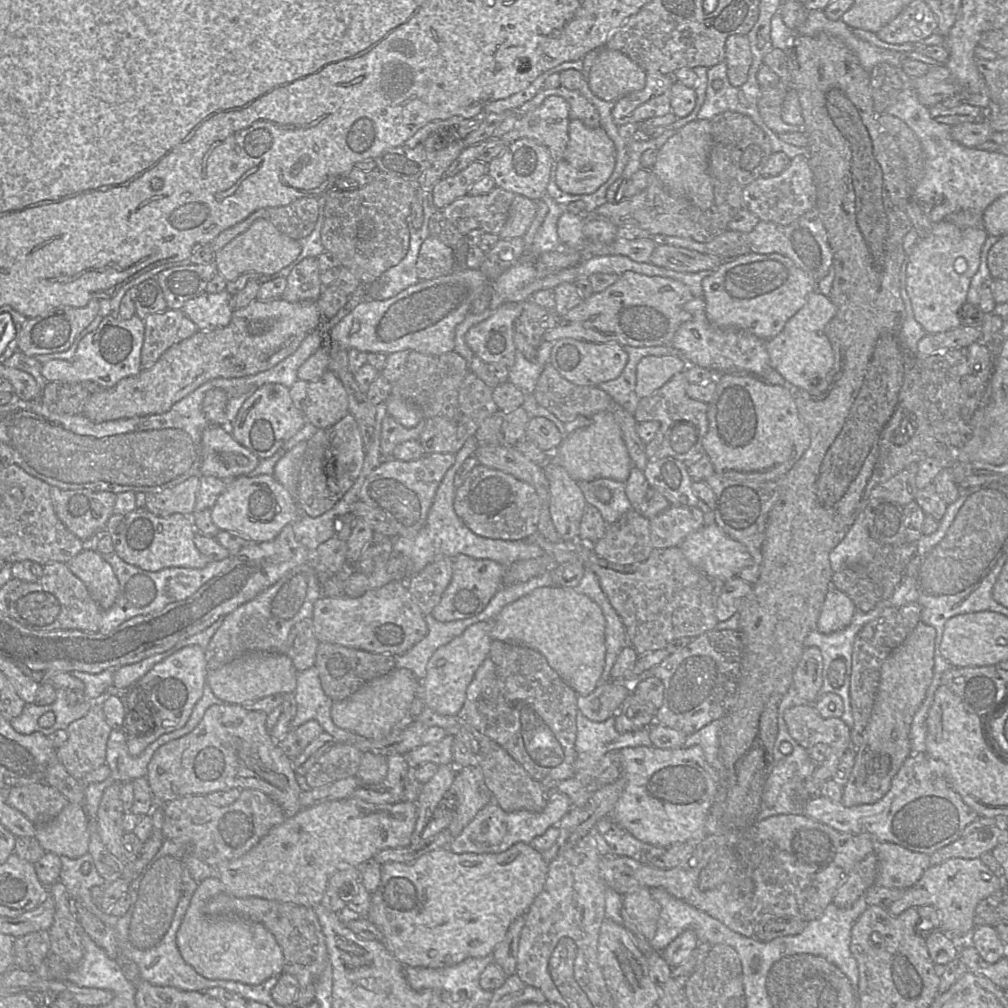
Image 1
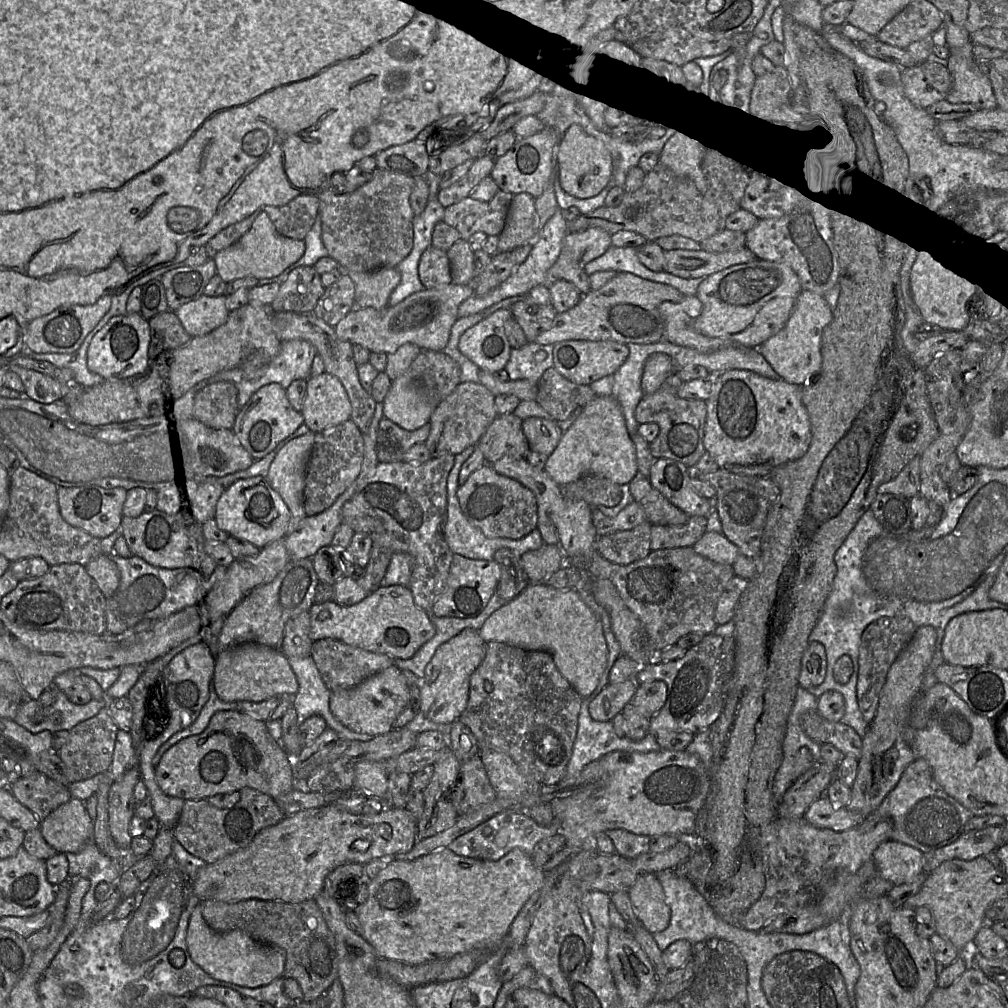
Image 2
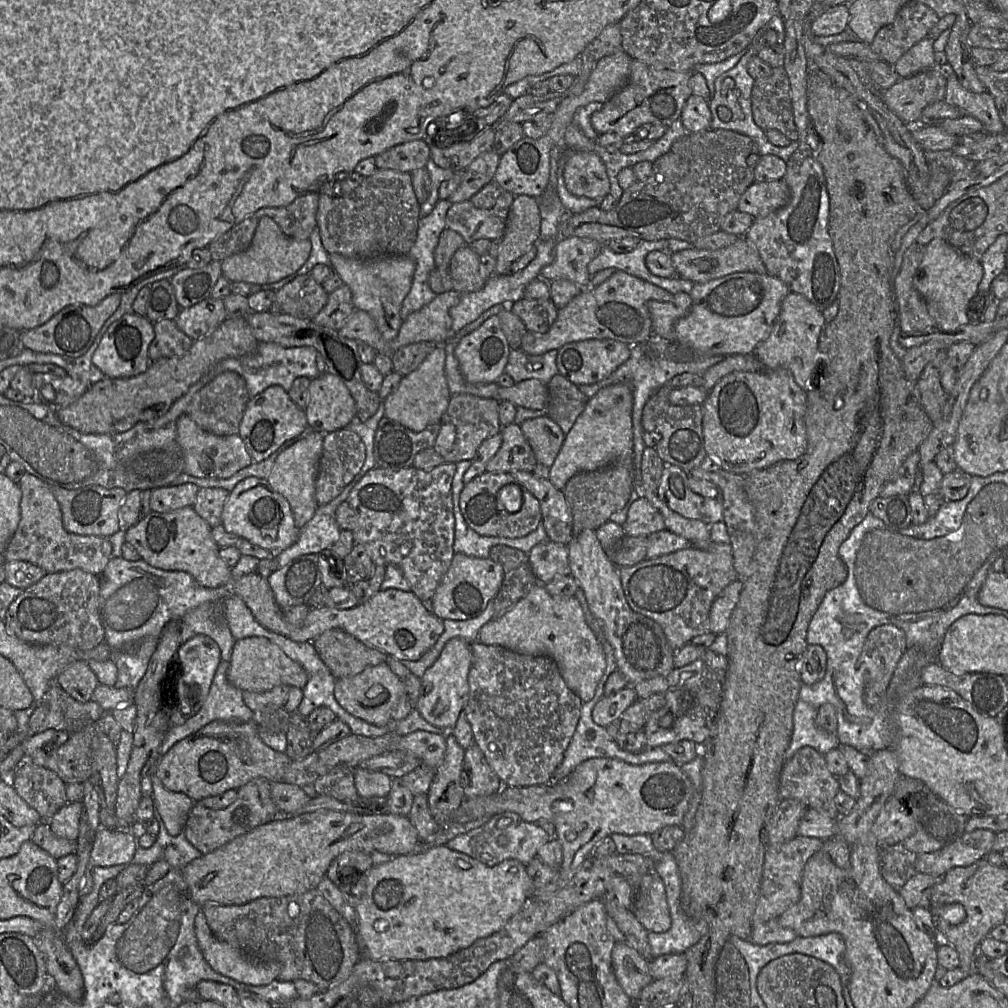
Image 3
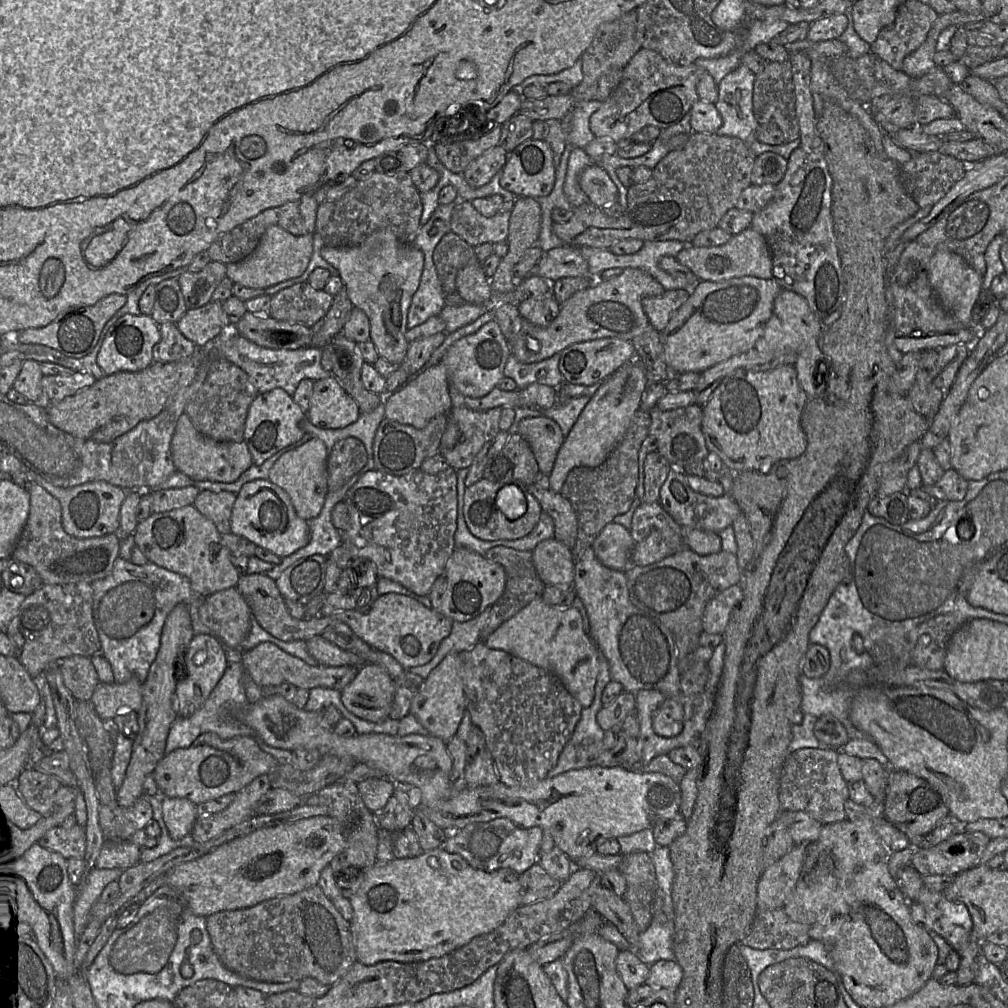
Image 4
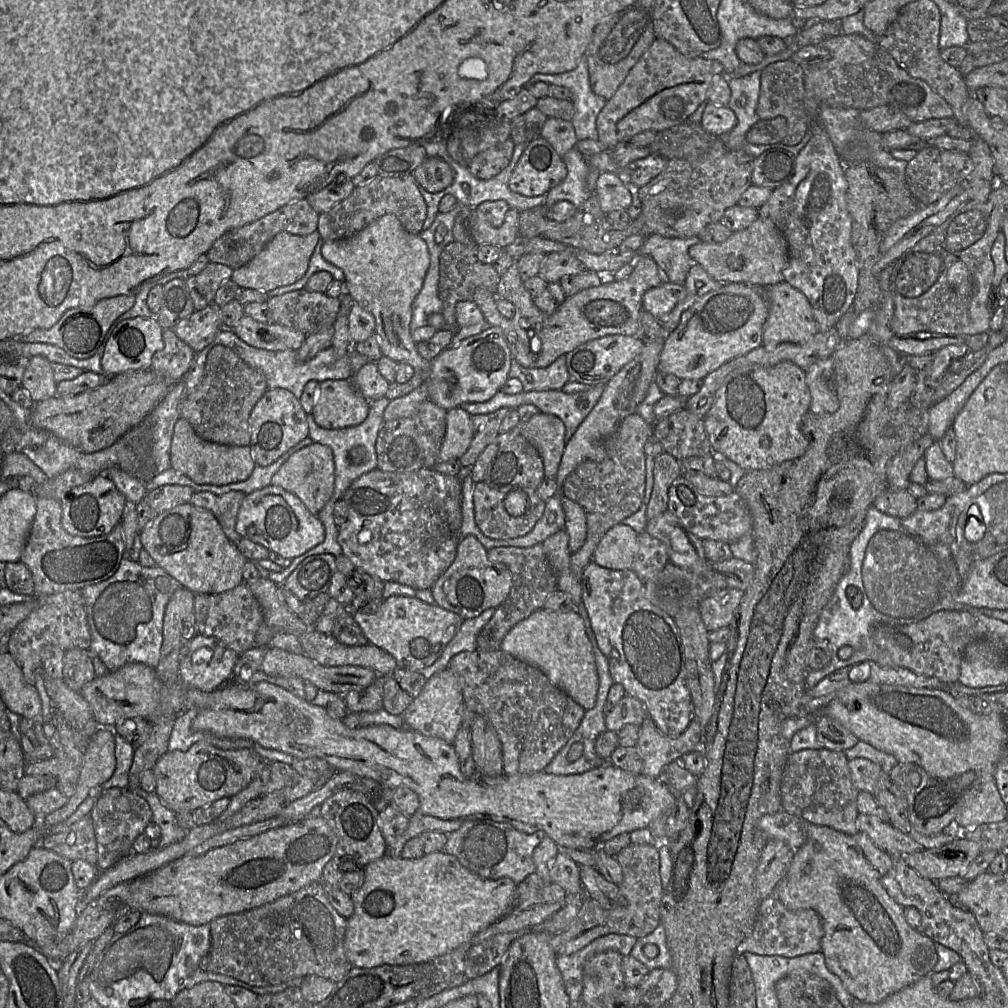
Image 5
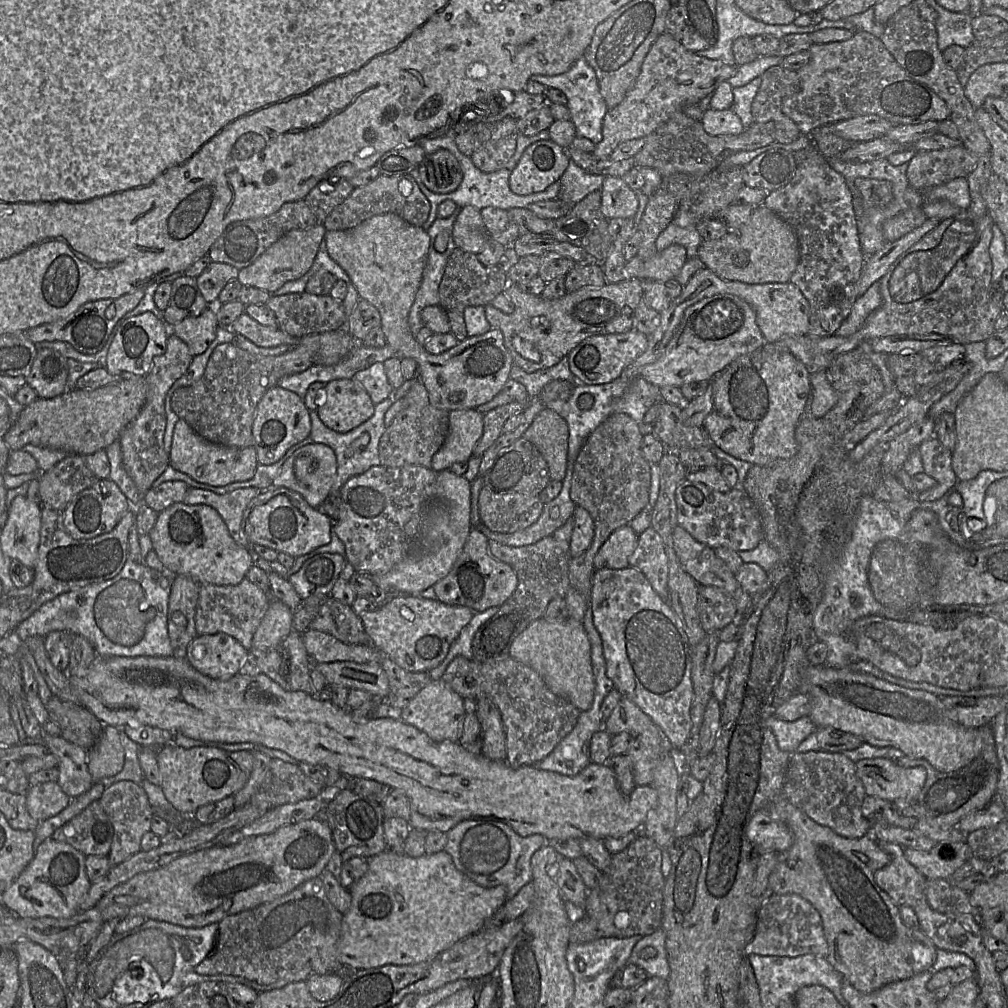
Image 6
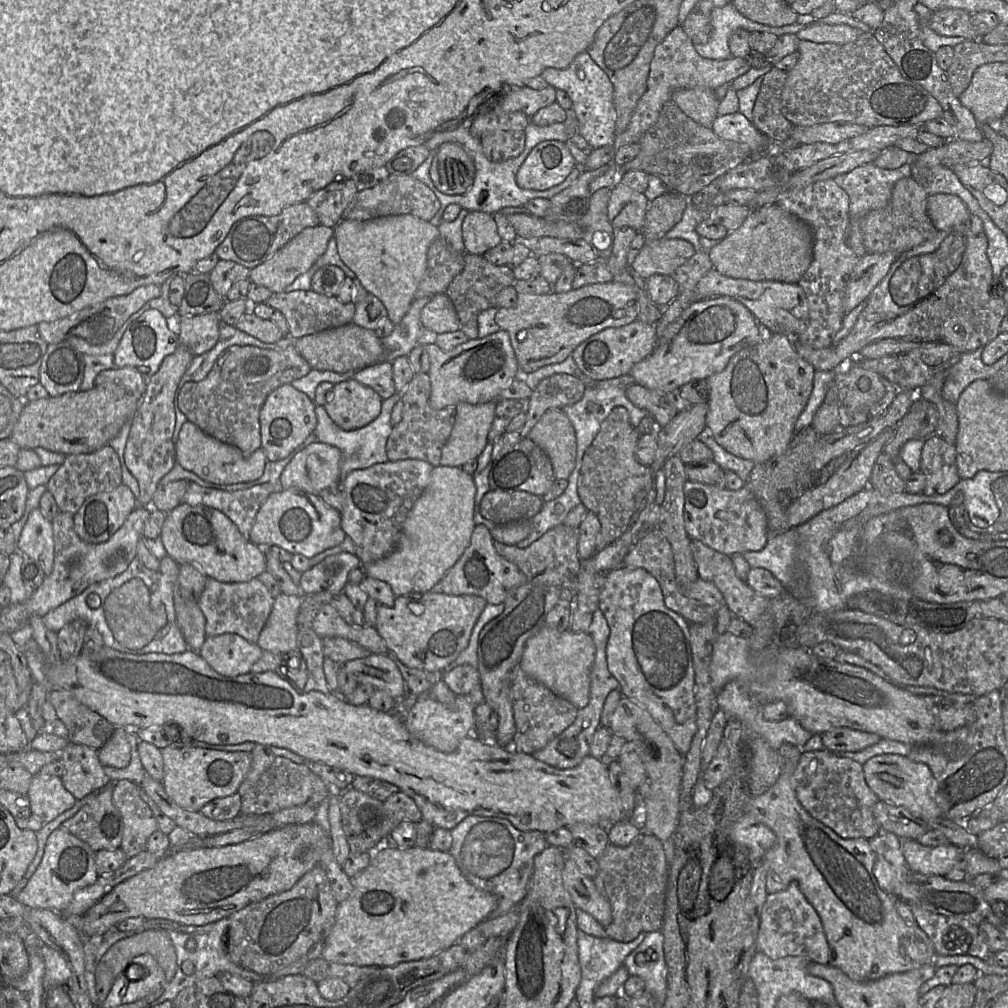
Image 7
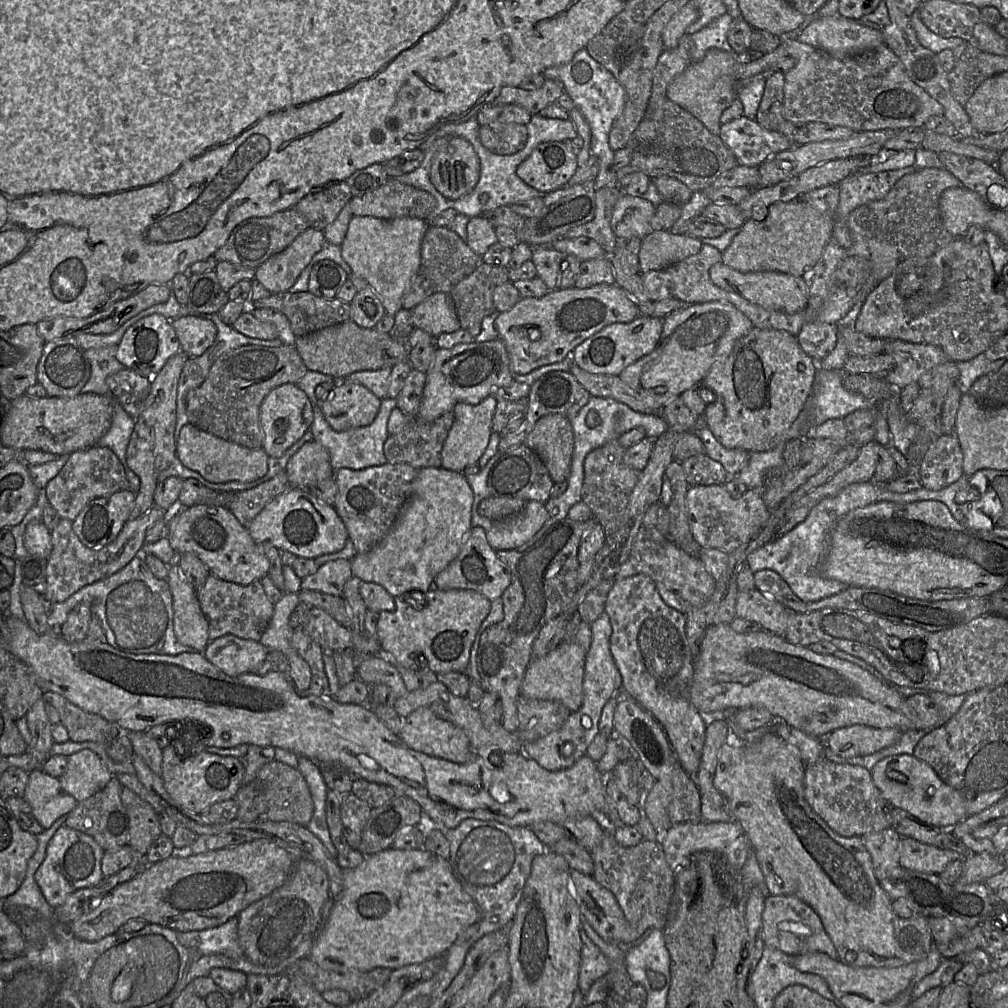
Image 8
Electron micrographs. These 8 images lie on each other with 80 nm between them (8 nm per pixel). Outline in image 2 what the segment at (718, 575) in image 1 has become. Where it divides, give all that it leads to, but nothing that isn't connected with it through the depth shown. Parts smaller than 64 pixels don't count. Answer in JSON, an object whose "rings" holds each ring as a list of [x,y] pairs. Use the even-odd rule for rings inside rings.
{"rings":[[[706,531],[692,546],[694,551],[714,562],[732,565],[739,550],[721,532]]]}

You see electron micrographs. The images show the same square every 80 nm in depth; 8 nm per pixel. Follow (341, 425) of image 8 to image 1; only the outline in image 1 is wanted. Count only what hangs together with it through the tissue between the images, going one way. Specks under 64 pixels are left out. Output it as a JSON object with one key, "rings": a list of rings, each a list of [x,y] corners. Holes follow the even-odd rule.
{"rings":[[[327,370],[320,378],[307,383],[306,397],[302,414],[306,425],[316,429],[333,426],[349,413],[349,402],[346,390],[337,375]]]}

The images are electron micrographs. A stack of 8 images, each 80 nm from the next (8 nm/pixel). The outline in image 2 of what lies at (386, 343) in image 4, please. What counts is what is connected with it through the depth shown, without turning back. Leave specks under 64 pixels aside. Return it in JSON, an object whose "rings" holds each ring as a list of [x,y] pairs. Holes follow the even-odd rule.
{"rings":[[[396,267],[371,272],[345,271],[355,285],[355,309],[382,309],[389,305],[389,297],[401,281]]]}

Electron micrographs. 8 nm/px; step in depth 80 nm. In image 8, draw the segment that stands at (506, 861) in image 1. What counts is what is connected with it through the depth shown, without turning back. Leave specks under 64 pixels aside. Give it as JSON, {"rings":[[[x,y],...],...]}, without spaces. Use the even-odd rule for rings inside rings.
{"rings":[[[388,848],[371,856],[367,856],[364,862],[356,868],[342,870],[342,874],[344,880],[342,894],[334,901],[330,915],[323,929],[317,936],[309,955],[311,960],[325,970],[339,973],[348,973],[350,971],[369,972],[376,968],[389,968],[395,970],[411,964],[422,963],[433,957],[444,955],[458,937],[480,918],[479,908],[473,898],[463,889],[462,885],[455,877],[449,860],[441,858],[424,848],[408,850]]]}

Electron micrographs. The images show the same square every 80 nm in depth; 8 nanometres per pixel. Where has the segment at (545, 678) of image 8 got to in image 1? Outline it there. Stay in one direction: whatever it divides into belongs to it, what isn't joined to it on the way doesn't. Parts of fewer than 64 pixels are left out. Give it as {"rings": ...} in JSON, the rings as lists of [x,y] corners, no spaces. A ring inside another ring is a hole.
{"rings":[[[575,588],[534,589],[502,608],[490,636],[492,640],[518,644],[543,654],[550,667],[577,695],[589,695],[599,685],[606,657],[605,618],[600,606]]]}

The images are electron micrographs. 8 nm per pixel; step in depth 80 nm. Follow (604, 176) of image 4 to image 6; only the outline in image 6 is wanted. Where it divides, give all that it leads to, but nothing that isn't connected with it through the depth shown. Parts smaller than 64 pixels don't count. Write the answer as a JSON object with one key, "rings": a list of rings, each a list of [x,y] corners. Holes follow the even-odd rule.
{"rings":[[[606,176],[602,187],[601,211],[607,220],[613,218],[633,219],[639,200],[633,191],[620,177]]]}

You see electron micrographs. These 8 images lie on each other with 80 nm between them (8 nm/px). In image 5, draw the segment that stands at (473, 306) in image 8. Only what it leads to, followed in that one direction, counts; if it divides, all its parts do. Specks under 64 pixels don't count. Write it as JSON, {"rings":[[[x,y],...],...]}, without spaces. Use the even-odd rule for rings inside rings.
{"rings":[[[456,240],[447,244],[440,254],[438,296],[443,304],[442,314],[447,328],[455,332],[458,329],[456,304],[460,301],[473,301],[476,289],[484,288],[496,294],[501,276],[493,264],[485,264],[478,258],[478,246],[465,245]]]}

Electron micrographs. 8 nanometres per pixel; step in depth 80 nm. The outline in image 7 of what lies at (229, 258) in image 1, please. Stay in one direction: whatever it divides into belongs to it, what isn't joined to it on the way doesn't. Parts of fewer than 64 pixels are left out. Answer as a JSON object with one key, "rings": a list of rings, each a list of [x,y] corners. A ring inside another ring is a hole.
{"rings":[[[317,225],[303,229],[287,244],[279,249],[271,258],[250,270],[249,280],[257,285],[265,286],[273,293],[284,292],[287,286],[303,273],[326,251],[328,241],[333,237],[333,228]]]}

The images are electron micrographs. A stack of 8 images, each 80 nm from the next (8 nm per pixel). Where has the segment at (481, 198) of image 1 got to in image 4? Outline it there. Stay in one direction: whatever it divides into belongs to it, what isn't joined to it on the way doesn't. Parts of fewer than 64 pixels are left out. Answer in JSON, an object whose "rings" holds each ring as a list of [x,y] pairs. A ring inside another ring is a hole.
{"rings":[[[458,200],[451,213],[451,231],[473,247],[506,242],[514,201],[504,201],[492,217],[479,213],[470,201]]]}

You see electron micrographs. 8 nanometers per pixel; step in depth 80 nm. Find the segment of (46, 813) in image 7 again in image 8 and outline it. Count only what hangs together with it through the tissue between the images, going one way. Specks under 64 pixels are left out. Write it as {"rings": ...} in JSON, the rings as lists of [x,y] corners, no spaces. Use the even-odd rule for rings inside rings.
{"rings":[[[37,768],[29,773],[29,781],[23,797],[33,817],[48,829],[60,817],[69,814],[78,802],[67,794],[58,778]]]}

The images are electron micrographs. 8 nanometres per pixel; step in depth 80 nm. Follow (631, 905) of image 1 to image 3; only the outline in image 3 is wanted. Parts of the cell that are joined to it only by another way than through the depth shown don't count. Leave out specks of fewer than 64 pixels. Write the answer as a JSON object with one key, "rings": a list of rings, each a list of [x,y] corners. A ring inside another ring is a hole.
{"rings":[[[656,871],[644,875],[634,889],[633,912],[648,932],[663,933],[670,928],[666,891]]]}

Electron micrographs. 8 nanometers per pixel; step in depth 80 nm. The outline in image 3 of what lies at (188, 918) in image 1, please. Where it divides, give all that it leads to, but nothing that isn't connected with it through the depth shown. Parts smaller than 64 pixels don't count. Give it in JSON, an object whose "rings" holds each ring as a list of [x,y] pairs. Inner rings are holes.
{"rings":[[[203,912],[196,915],[195,935],[198,946],[213,970],[237,982],[264,986],[276,980],[282,966],[273,960],[255,960],[242,951],[220,941],[212,933]]]}

